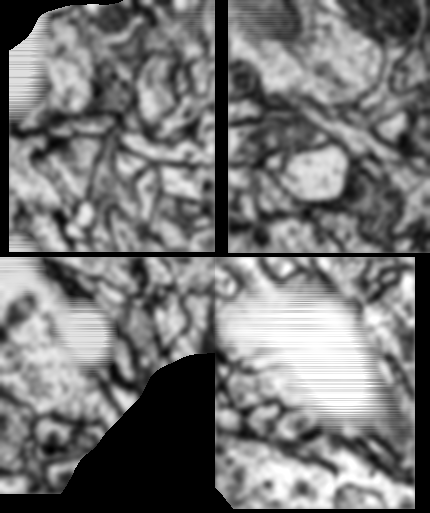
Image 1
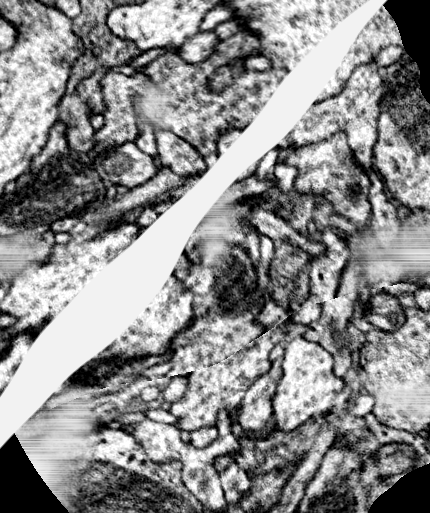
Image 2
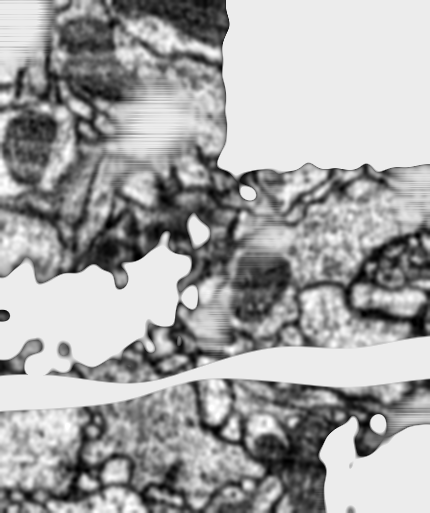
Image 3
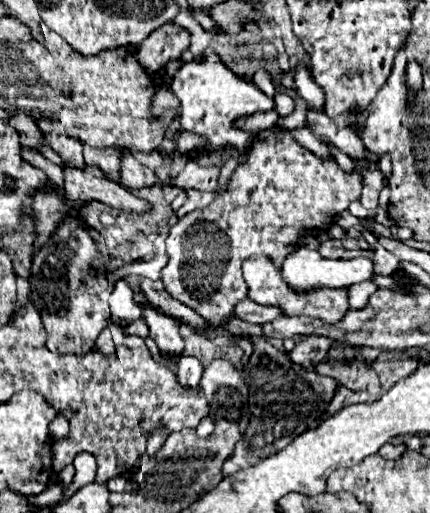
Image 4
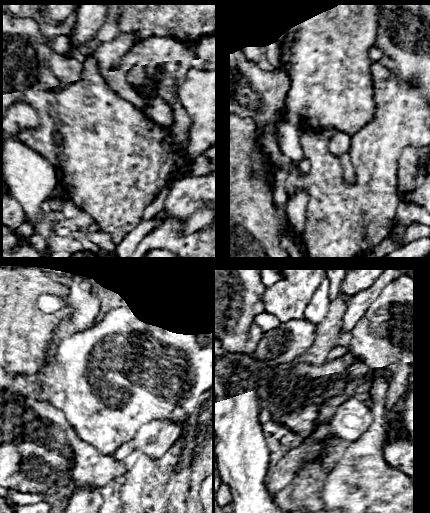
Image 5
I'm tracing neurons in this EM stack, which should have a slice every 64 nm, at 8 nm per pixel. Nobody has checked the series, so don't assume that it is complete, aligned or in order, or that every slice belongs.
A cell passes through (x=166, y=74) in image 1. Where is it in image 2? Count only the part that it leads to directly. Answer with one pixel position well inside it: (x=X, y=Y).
(x=380, y=276)

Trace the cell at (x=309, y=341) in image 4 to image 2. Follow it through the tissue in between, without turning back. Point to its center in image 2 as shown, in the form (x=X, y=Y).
(x=65, y=225)

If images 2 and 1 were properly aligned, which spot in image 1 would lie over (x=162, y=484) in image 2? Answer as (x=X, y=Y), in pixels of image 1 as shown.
(x=214, y=309)

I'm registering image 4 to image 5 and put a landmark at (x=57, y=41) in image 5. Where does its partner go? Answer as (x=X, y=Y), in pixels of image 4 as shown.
(x=180, y=206)

